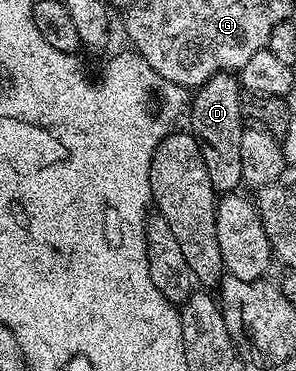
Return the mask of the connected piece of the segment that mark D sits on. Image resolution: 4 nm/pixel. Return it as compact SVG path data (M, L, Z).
M231 72L215 74L205 85L198 87L194 94L195 99L191 102L189 130L199 142L212 187L219 196L238 191L244 185L241 168L241 136L245 129L244 95L241 93L239 79Z

